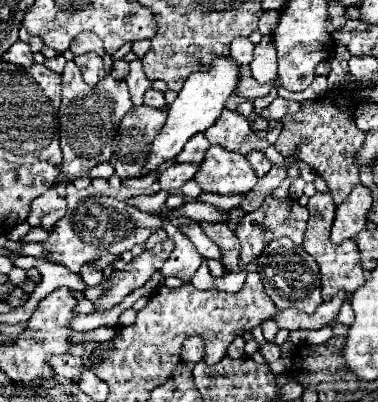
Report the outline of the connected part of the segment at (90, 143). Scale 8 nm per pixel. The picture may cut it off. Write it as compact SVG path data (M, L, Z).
M66 62L62 72L62 104L60 104L60 148L62 148L62 172L70 178L88 176L88 172L110 160L112 138L118 130L124 114L132 110L128 86L112 76L102 78L96 86L88 86L74 62Z

